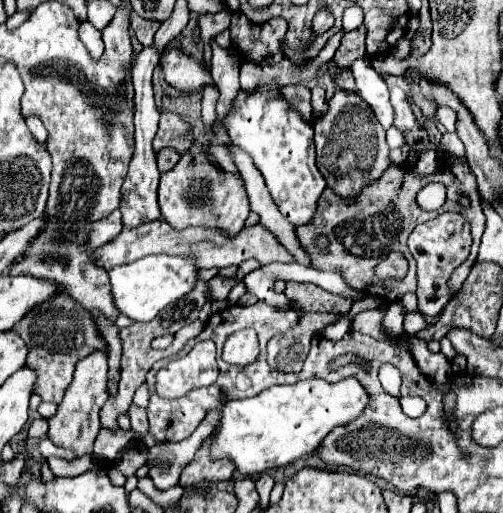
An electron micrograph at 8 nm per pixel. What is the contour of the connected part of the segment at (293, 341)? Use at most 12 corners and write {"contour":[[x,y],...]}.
{"contour":[[308,313],[268,341],[268,365],[300,371],[314,335],[340,313]]}

